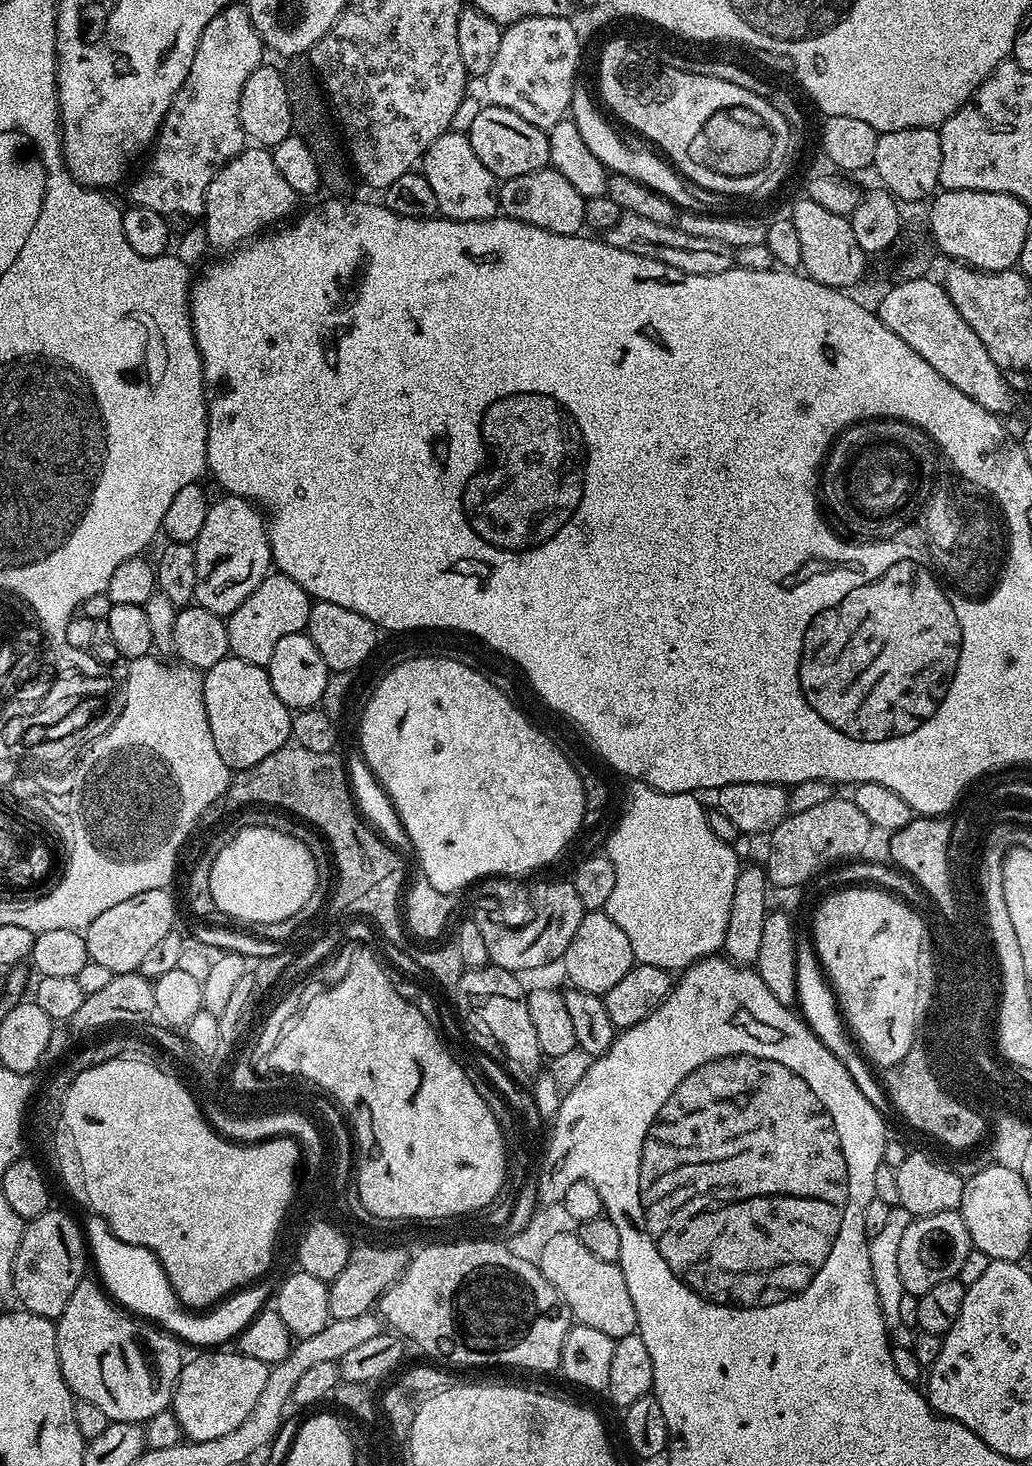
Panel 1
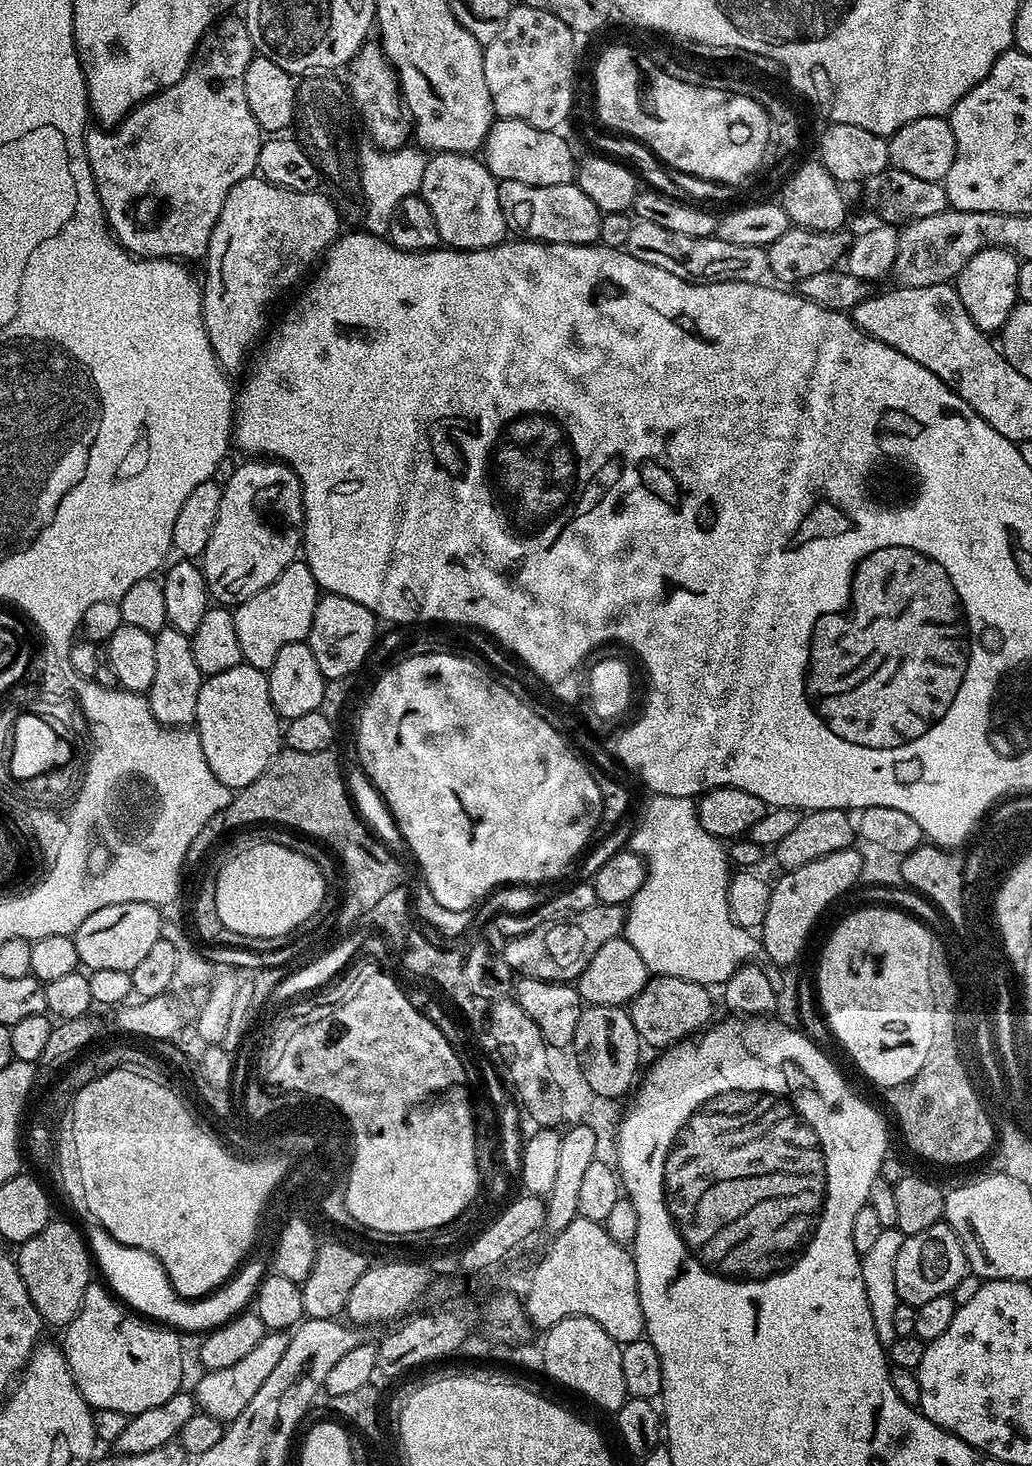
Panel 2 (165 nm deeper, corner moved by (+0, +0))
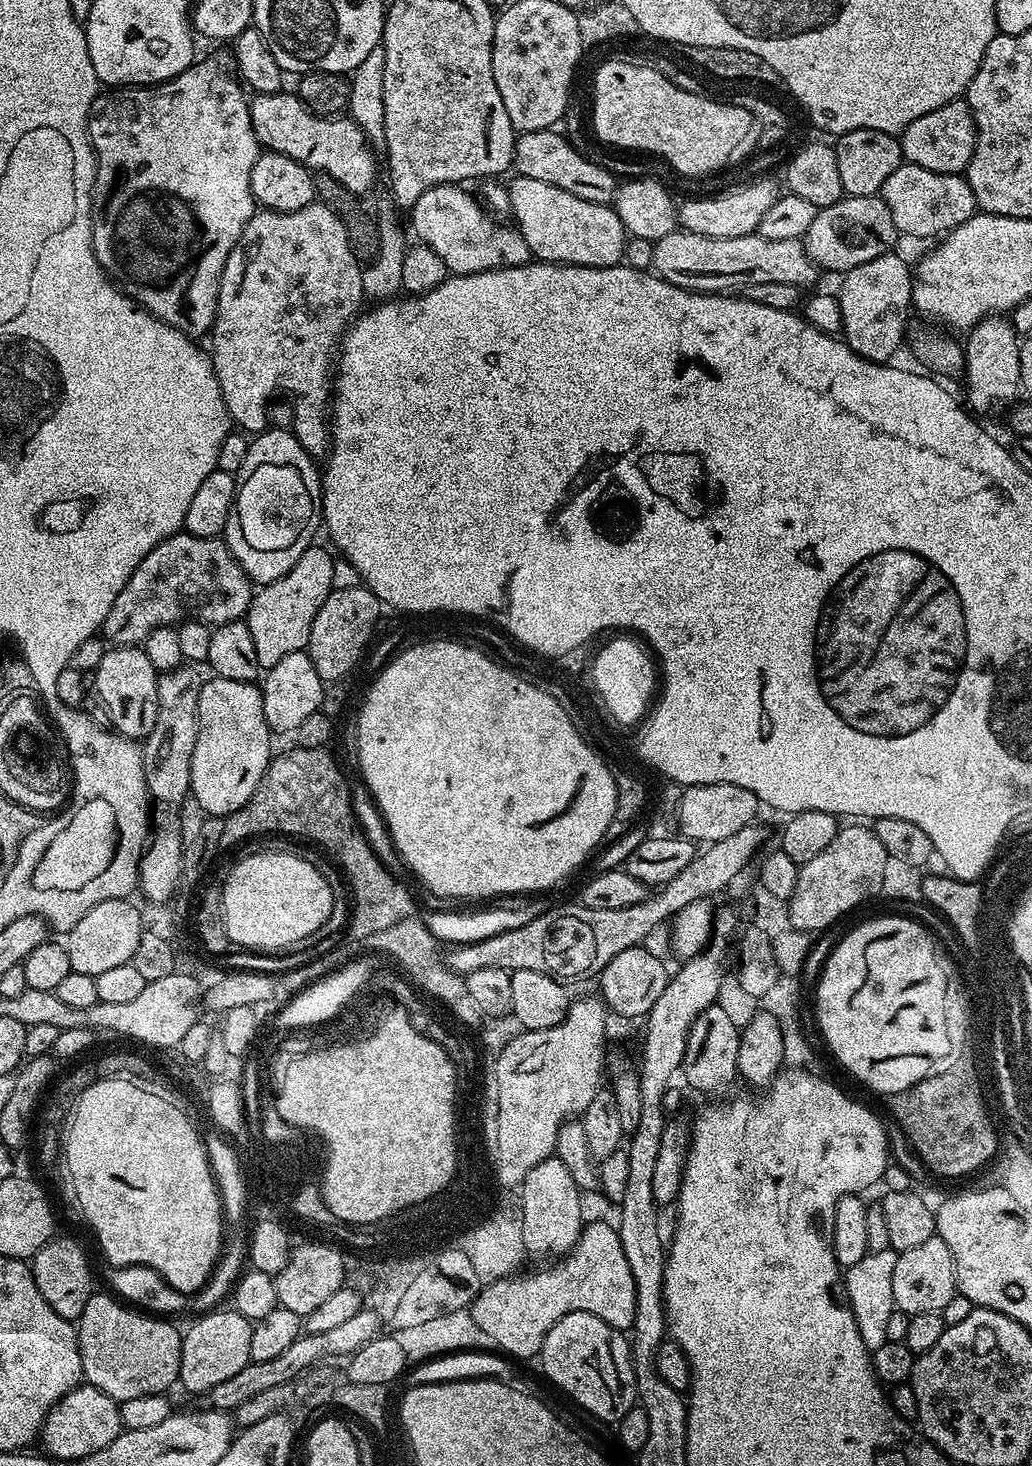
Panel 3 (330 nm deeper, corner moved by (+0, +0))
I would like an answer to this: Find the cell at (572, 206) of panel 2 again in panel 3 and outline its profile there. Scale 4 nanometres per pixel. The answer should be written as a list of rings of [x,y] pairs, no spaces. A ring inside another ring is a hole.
[[[513,175],[506,187],[510,194],[511,217],[516,218],[516,231],[526,238],[526,246],[530,246],[533,257],[546,264],[573,264],[574,266],[590,266],[591,268],[609,268],[621,263],[624,259],[624,247],[629,234],[624,228],[622,218],[618,218],[615,207],[598,202],[590,202],[586,198],[578,198],[578,194],[570,194],[570,190],[562,190],[550,182],[538,182],[538,178],[526,178]]]

